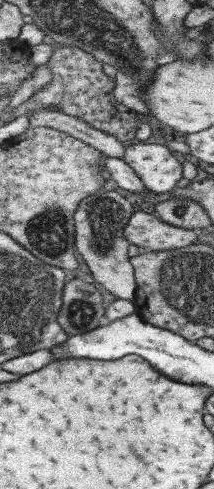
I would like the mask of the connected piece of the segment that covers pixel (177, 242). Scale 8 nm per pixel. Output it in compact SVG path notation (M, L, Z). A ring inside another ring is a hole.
M137 210L125 226L125 237L140 250L172 250L190 246L198 232L172 226L160 216Z

